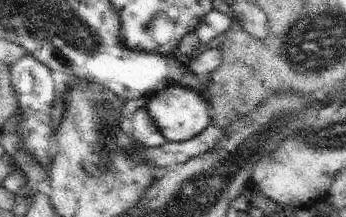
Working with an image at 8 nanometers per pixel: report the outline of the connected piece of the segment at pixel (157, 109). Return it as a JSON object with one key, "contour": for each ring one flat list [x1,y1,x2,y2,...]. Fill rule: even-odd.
{"contour":[[172,85,145,100,145,109,167,141,181,143,198,136,211,122,210,102,198,89]]}

